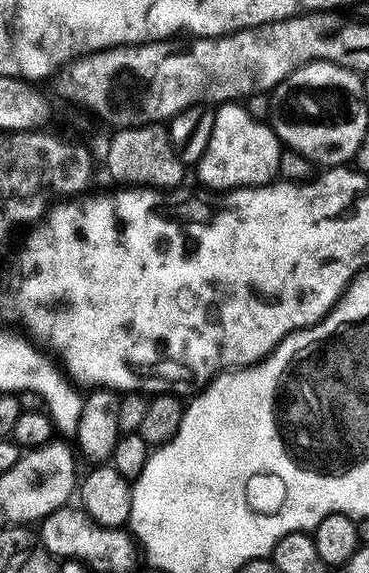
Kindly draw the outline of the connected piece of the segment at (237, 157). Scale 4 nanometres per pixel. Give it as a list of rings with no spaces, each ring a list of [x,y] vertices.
[[[238,101],[221,104],[212,121],[212,138],[208,149],[196,165],[198,179],[203,188],[214,193],[234,191],[238,187],[262,187],[275,182],[284,147],[269,122],[252,117]]]

